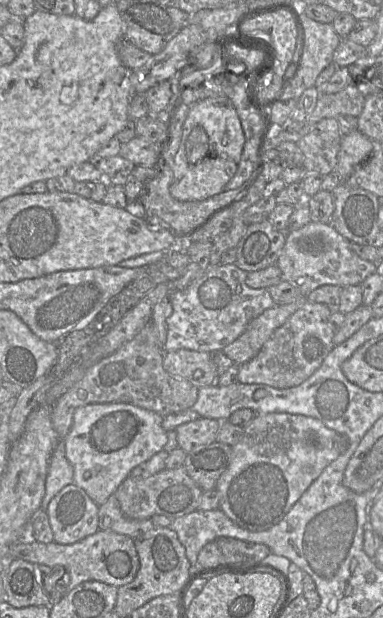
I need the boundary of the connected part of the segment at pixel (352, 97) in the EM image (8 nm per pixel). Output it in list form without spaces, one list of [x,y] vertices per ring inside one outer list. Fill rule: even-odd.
[[[349,84],[334,94],[320,94],[316,107],[303,122],[303,128],[297,133],[290,134],[290,141],[298,142],[322,119],[344,115],[358,117],[362,113],[365,99],[354,84]]]

